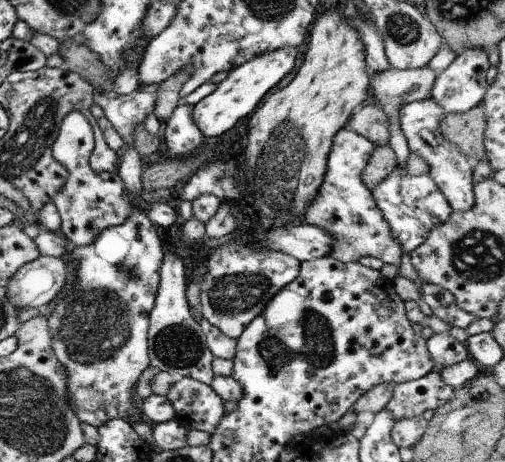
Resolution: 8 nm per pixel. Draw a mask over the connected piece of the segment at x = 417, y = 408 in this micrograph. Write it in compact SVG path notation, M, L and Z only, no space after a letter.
M429 371L425 376L406 383L397 383L391 400L385 405L385 410L395 417L395 420L410 419L425 412L430 412L449 402L454 396L454 388L446 385L440 372Z

